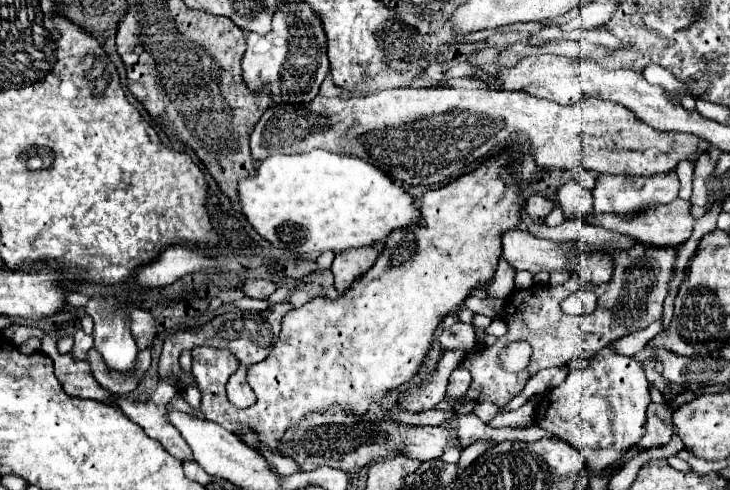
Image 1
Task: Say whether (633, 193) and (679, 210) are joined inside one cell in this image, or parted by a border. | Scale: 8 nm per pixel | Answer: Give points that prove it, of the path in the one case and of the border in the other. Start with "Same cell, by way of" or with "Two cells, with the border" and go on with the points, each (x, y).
Two cells, with the border (635, 215), (636, 213), (640, 213), (641, 210), (648, 208), (650, 205), (657, 205), (658, 203), (671, 203), (674, 199), (677, 199), (679, 197)

